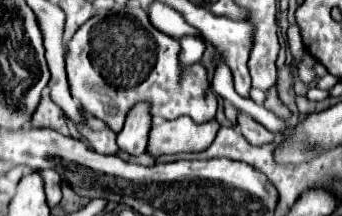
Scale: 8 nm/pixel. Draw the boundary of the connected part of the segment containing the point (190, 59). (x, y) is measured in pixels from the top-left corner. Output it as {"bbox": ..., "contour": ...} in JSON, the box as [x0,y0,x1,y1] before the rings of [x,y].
{"bbox":[179,36,205,68],"contour":[[[185,36],[179,40],[181,44],[181,56],[179,56],[179,62],[181,62],[181,68],[189,66],[189,64],[195,64],[201,60],[203,52],[205,52],[205,44],[195,38],[195,36]]]}

